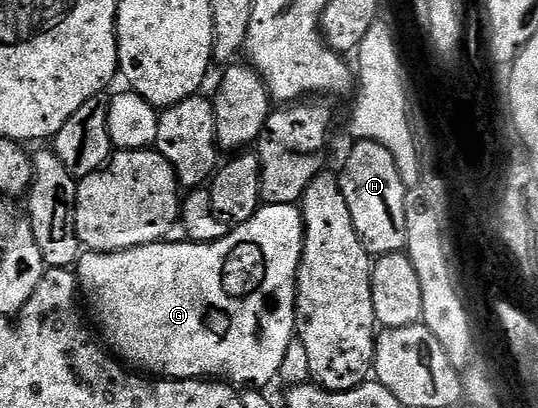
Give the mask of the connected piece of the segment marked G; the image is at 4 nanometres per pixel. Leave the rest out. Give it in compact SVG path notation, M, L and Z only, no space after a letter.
M262 203L251 219L236 225L232 230L226 231L224 238L213 244L158 242L138 248L128 248L122 252L86 251L75 265L77 287L83 300L85 296L86 302L89 303L90 310L97 312L97 324L101 327L102 334L105 335L106 341L104 340L104 343L126 365L134 364L135 367L142 368L142 370L137 370L145 374L152 374L157 378L171 380L216 378L218 381L228 382L233 386L244 386L249 390L265 390L268 389L269 383L274 383L278 379L280 367L283 366L284 359L287 358L287 348L295 341L297 331L297 271L301 265L301 251L304 241L305 223L297 204Z

